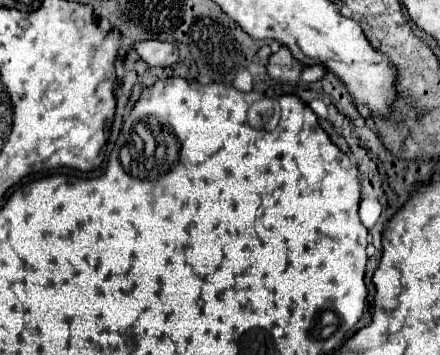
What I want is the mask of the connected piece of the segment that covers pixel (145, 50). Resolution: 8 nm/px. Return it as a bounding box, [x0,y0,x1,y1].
[134,41,178,67]

